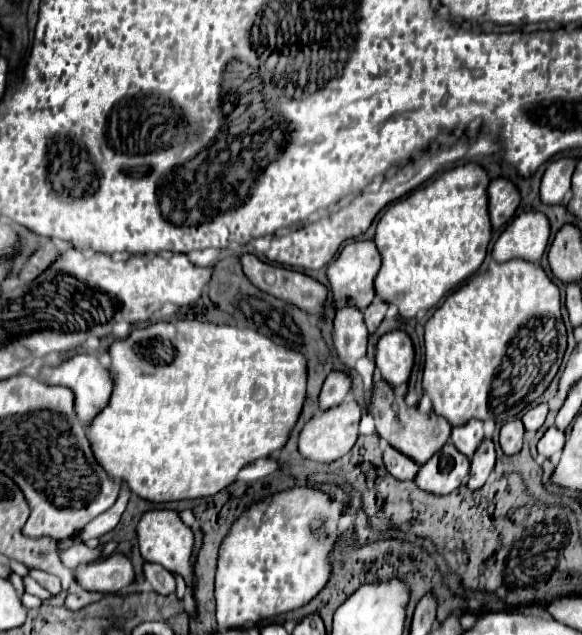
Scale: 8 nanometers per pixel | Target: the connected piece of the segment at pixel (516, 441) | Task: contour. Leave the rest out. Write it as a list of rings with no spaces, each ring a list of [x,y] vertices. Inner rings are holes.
[[[520,418],[506,422],[500,430],[500,448],[504,450],[504,454],[520,452],[522,436],[524,436],[524,424]]]

